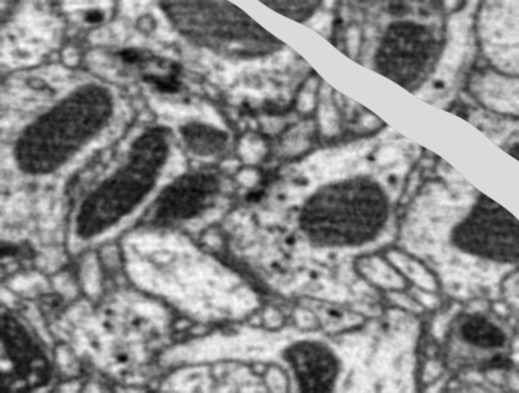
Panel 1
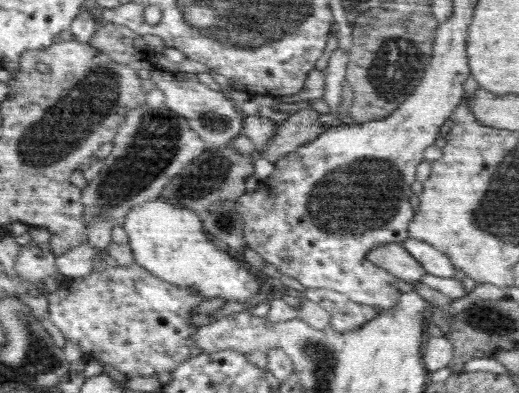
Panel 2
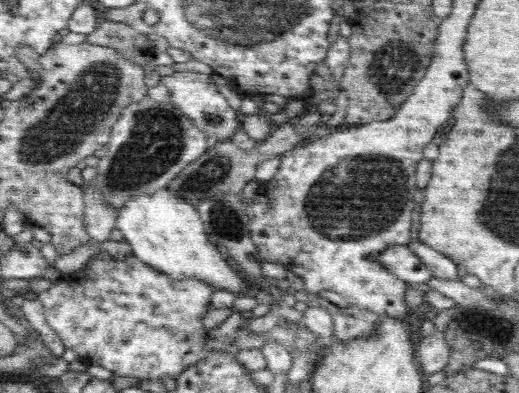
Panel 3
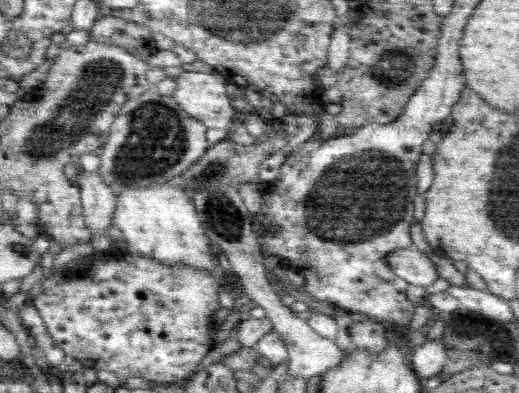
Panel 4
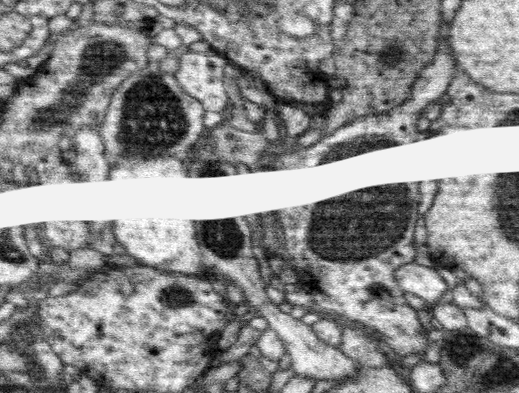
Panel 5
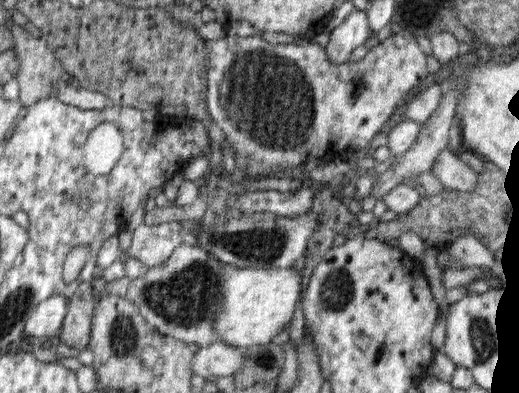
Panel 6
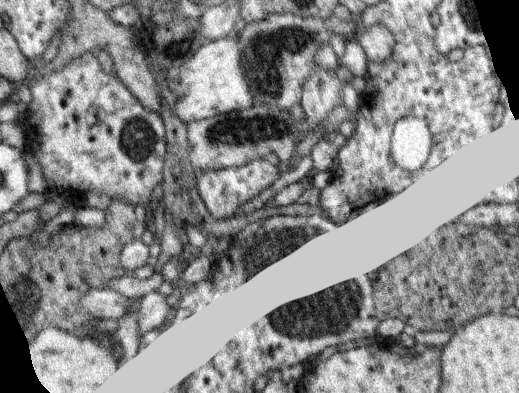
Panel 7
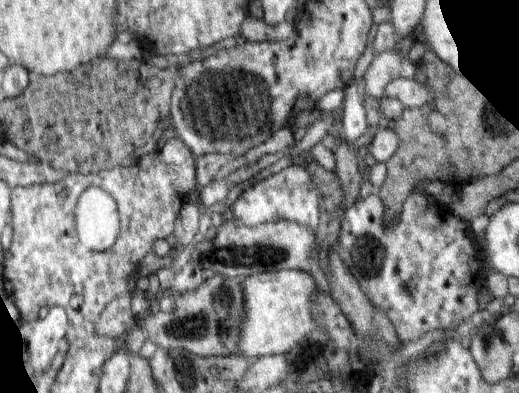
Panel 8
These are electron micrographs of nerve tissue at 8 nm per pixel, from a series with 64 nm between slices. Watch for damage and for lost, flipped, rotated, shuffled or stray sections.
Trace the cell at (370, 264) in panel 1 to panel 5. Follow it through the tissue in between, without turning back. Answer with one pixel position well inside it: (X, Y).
(413, 279)

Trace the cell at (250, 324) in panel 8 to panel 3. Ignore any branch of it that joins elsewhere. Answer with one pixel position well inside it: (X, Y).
(166, 232)

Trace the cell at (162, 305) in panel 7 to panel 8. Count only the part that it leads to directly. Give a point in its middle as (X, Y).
(386, 65)

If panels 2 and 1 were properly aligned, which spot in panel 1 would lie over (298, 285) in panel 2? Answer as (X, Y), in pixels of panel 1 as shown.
(291, 296)

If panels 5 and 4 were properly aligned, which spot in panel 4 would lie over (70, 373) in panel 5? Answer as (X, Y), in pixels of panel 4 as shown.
(69, 364)

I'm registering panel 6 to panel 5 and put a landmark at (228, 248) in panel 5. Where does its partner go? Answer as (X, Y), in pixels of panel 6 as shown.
(285, 233)

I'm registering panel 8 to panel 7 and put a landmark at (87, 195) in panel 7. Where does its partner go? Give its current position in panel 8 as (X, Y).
(425, 207)

